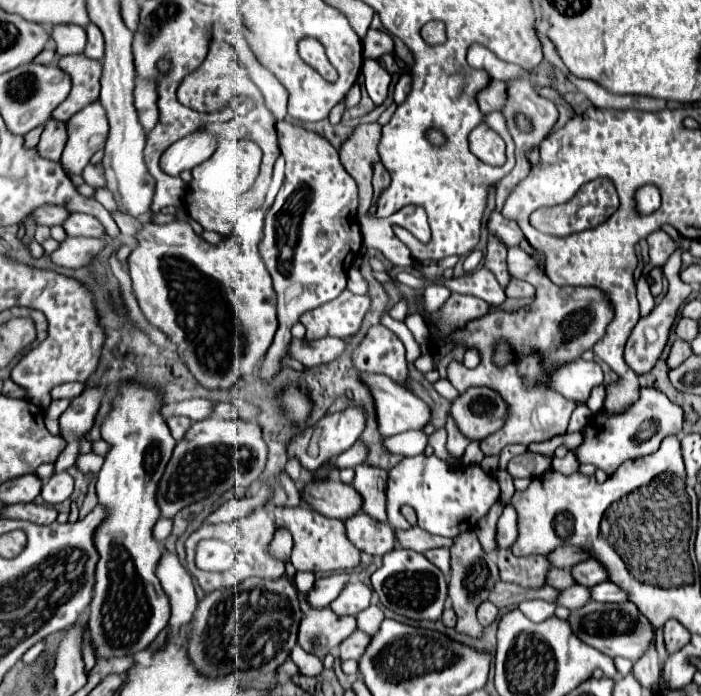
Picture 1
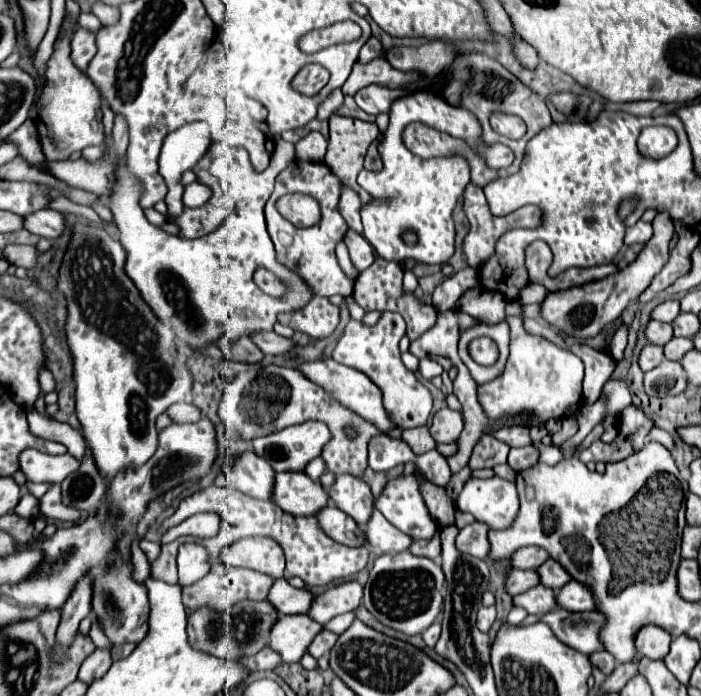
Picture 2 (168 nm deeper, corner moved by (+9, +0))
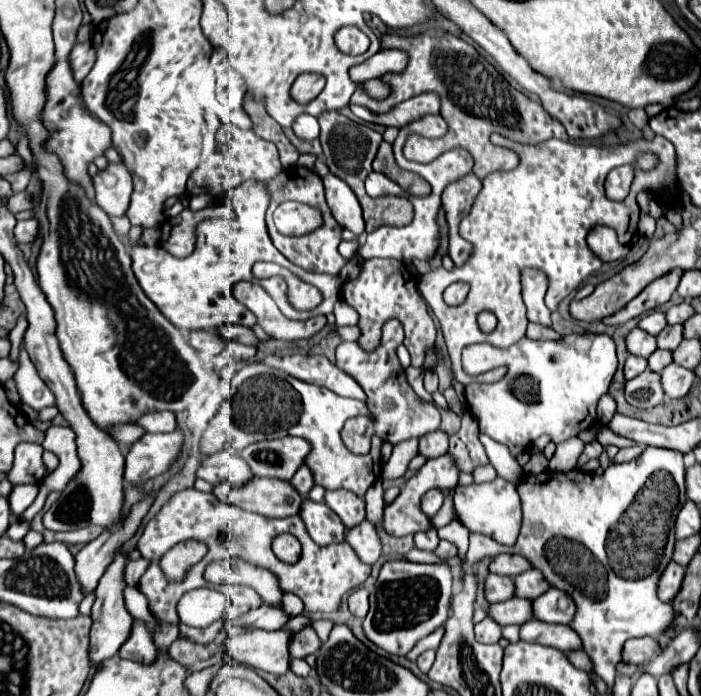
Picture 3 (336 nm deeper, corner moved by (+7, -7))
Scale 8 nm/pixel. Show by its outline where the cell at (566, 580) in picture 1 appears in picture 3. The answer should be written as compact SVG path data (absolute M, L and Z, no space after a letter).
M489 574L485 580L485 598L495 604L495 602L505 602L515 596L515 582L509 576L499 576L499 574Z

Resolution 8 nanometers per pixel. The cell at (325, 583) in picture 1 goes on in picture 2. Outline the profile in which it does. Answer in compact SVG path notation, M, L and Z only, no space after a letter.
M277 579L269 589L267 599L275 605L275 611L283 615L297 615L307 613L313 595L307 589L295 589L285 579Z

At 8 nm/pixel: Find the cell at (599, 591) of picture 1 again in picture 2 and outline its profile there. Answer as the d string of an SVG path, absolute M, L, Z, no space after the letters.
M569 581L559 591L555 591L557 607L563 607L567 611L579 613L579 611L591 611L595 609L595 601L591 591L587 591L579 581Z

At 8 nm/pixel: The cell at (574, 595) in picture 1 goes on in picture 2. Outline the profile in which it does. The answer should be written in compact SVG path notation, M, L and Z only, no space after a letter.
M543 585L531 587L527 593L515 595L513 597L513 605L515 607L523 607L529 615L541 615L541 613L549 613L551 609L555 609L555 595L553 589L547 589Z

